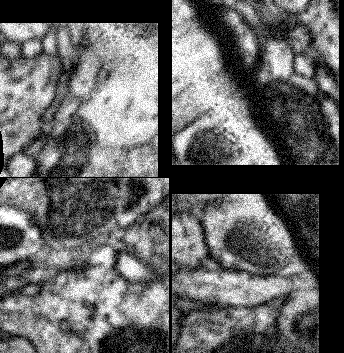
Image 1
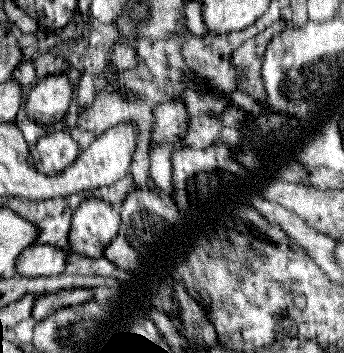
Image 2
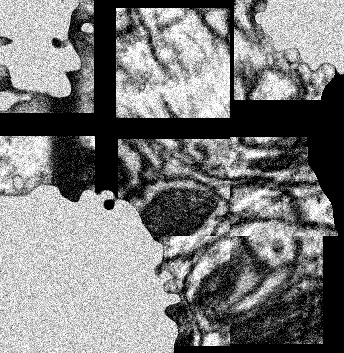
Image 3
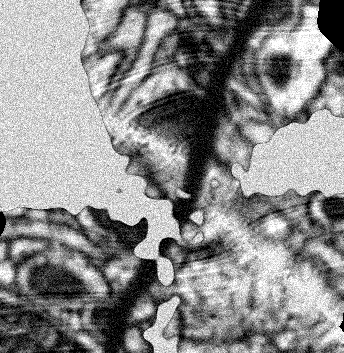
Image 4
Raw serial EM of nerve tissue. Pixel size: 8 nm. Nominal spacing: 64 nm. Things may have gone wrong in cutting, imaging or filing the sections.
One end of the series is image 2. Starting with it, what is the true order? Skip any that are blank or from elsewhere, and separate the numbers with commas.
2, 4, 3, 1

